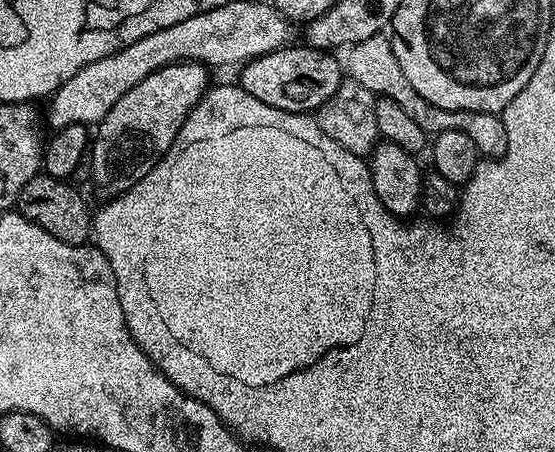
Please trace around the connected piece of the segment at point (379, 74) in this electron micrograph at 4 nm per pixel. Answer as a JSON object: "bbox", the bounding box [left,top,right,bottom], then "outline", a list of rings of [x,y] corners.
{"bbox":[346,33,506,159],"outline":[[[381,33],[374,37],[366,37],[366,41],[352,44],[347,52],[346,59],[347,74],[358,85],[365,89],[370,89],[372,94],[392,101],[398,101],[398,106],[405,111],[418,126],[430,137],[435,137],[438,133],[458,129],[474,141],[477,152],[481,156],[489,159],[498,159],[506,153],[506,125],[499,114],[491,111],[451,111],[450,109],[438,109],[438,105],[430,105],[414,85],[410,85],[410,80],[406,78],[406,73],[402,73],[402,65],[398,65],[398,57],[394,57],[391,38],[387,34]]]}

